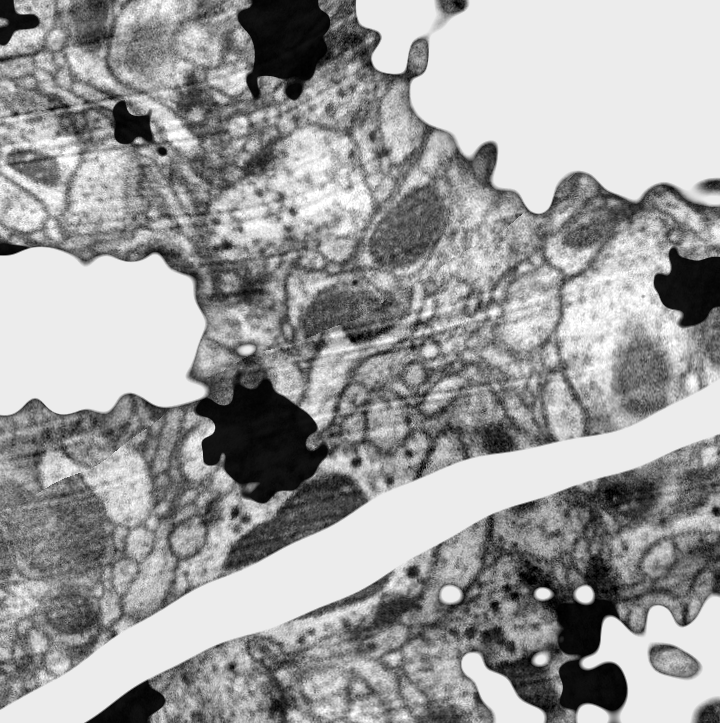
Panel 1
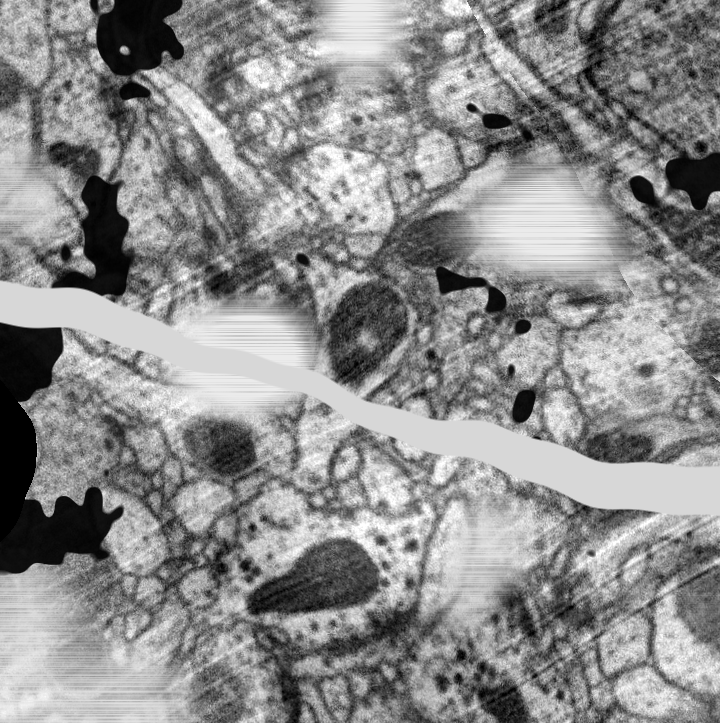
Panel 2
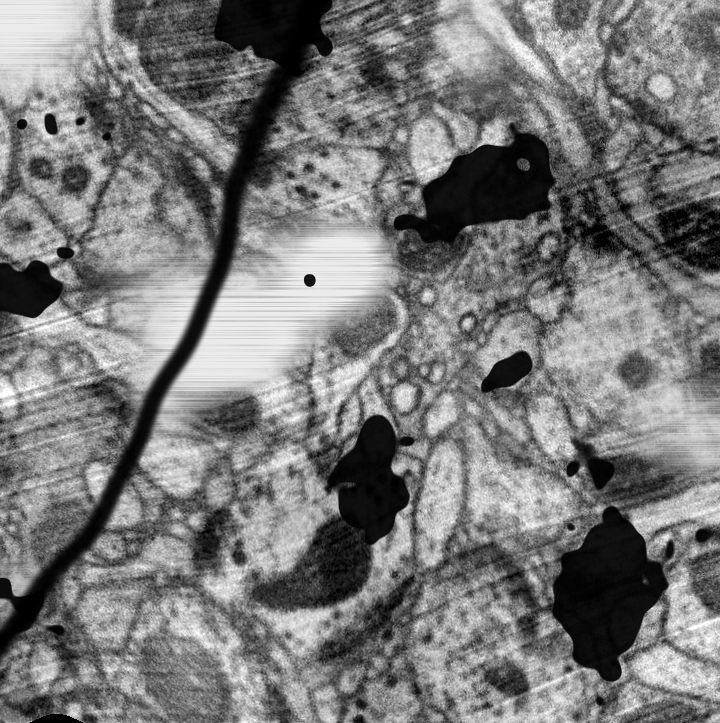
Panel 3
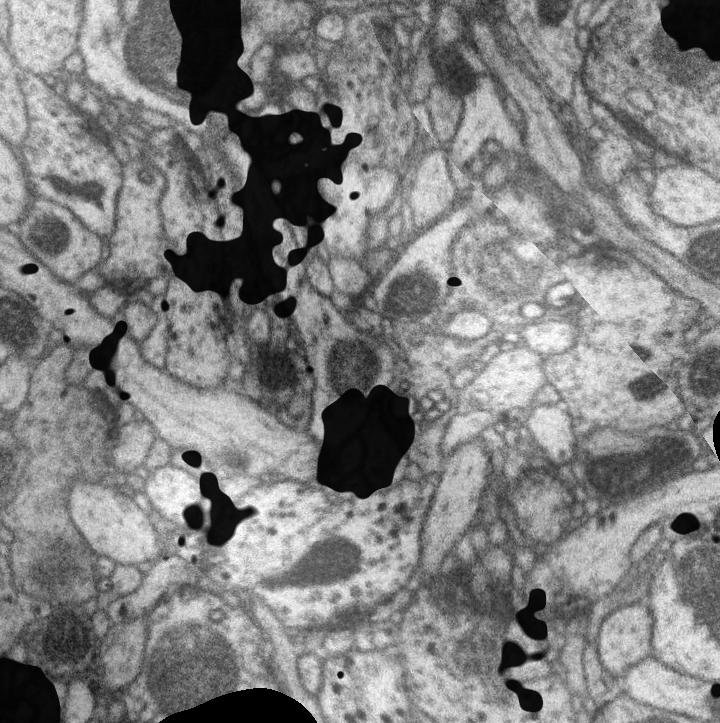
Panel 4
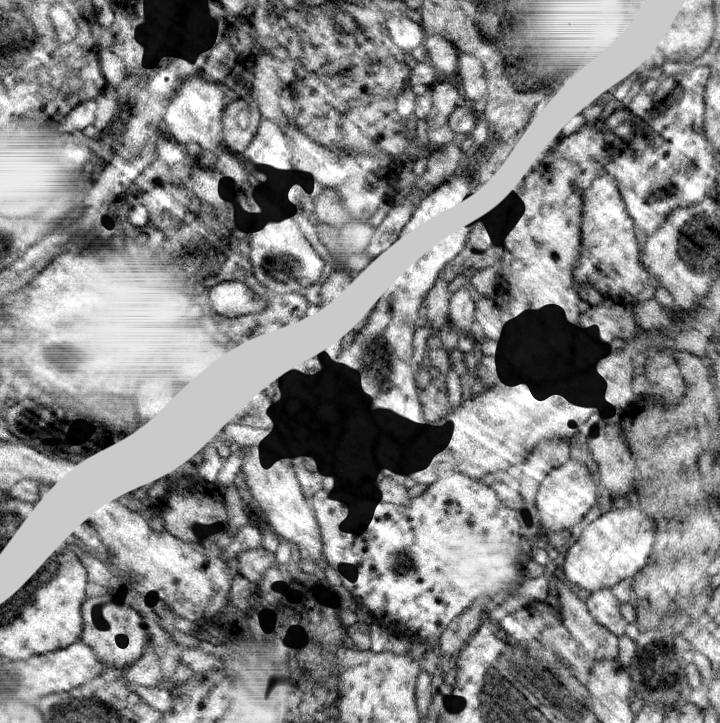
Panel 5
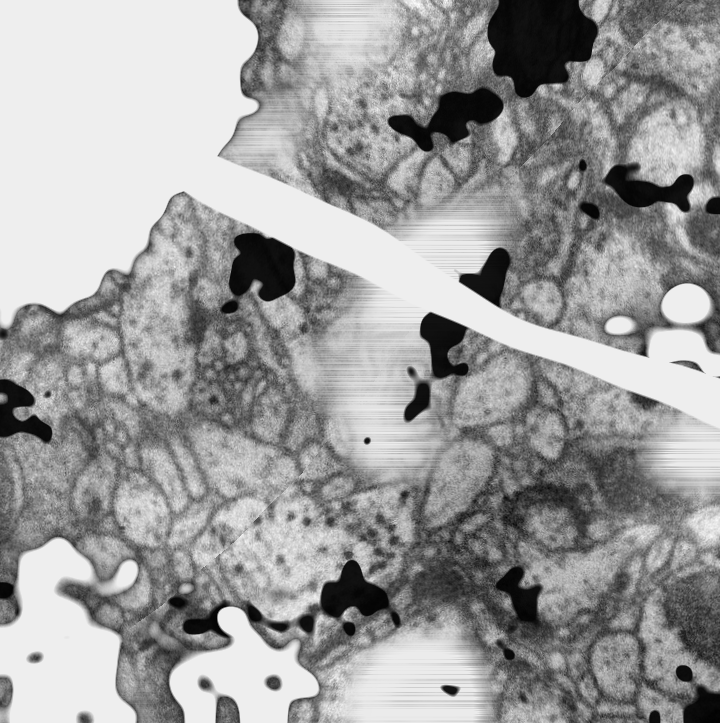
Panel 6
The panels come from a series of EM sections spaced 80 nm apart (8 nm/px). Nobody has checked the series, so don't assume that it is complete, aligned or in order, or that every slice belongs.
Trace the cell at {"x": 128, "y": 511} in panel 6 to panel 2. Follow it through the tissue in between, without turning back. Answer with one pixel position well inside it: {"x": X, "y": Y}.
{"x": 198, "y": 504}

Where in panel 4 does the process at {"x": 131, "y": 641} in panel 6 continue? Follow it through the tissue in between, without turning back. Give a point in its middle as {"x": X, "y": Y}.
{"x": 172, "y": 570}

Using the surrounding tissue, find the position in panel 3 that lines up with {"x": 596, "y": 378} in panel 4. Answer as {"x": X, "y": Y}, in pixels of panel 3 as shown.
{"x": 582, "y": 356}

